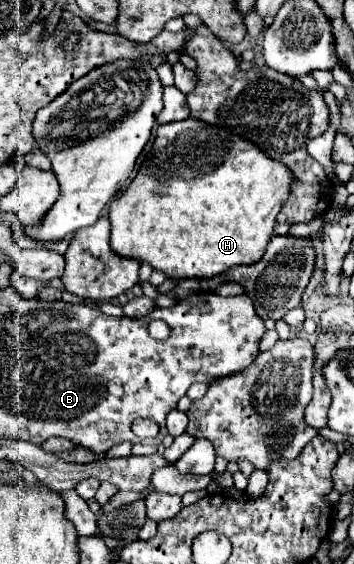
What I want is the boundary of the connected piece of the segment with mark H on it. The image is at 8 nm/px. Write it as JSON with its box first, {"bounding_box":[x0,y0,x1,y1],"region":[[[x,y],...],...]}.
{"bounding_box":[110,118,294,280],"region":[[[186,118],[180,122],[172,122],[172,124],[164,124],[158,126],[156,130],[156,140],[154,146],[150,150],[150,154],[146,156],[146,160],[142,162],[136,178],[132,180],[132,184],[126,188],[126,192],[122,196],[118,196],[112,204],[110,204],[110,224],[112,224],[112,238],[110,238],[110,246],[116,254],[128,256],[128,258],[138,258],[142,262],[150,262],[156,270],[162,270],[168,278],[172,280],[182,280],[182,278],[212,278],[232,266],[240,266],[240,264],[252,264],[258,262],[274,234],[274,226],[276,226],[276,216],[280,212],[280,208],[284,206],[284,202],[288,200],[290,188],[292,188],[292,180],[294,174],[288,170],[288,166],[284,166],[278,160],[272,160],[270,156],[266,156],[264,152],[260,152],[260,148],[238,136],[238,134],[230,134],[224,128],[218,126],[210,126],[202,120],[196,118]]]}

